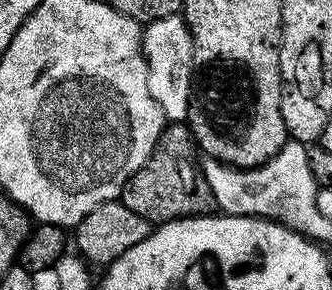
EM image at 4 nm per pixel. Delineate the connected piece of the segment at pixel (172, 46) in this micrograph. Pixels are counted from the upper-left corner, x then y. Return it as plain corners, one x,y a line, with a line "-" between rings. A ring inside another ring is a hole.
182,16
162,17
143,29
143,58
147,60
149,91
157,99
164,118
171,123
186,122
189,99
193,95
193,74
191,28

